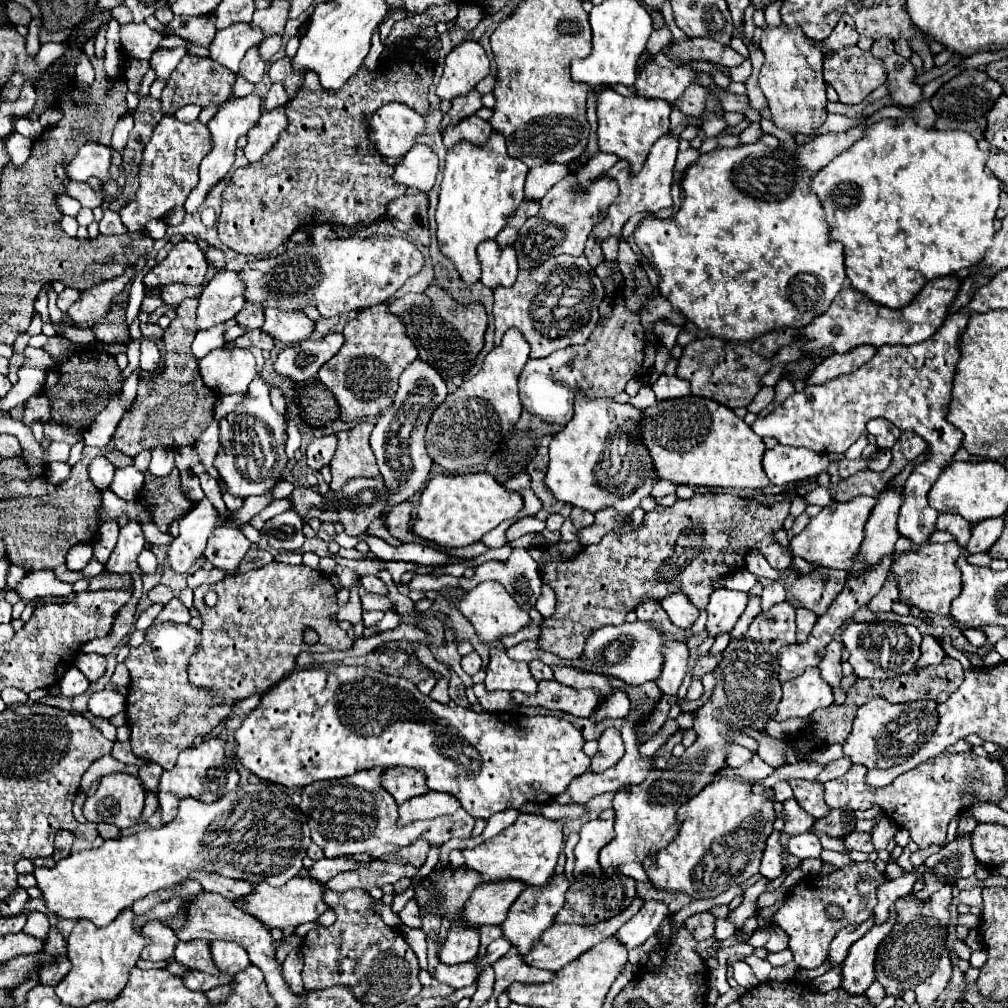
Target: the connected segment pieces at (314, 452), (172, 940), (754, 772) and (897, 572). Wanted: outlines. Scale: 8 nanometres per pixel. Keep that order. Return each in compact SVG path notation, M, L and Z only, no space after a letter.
M327 435L327 437L315 439L305 451L307 453L307 465L313 471L321 471L325 465L331 463L335 449L337 449L337 435Z
M149 921L143 925L143 935L151 939L149 945L143 947L141 959L147 961L169 961L173 957L175 945L179 943L175 931L169 925L163 925L159 921Z
M749 761L747 765L743 765L743 767L739 767L739 769L731 769L731 767L725 767L723 771L719 771L719 775L735 775L735 777L739 777L739 779L765 779L767 775L771 775L775 771L775 767L771 767L771 765L767 765L765 761Z
M957 541L939 543L939 545L925 545L919 551L903 553L891 567L891 573L899 581L901 601L909 601L911 605L919 607L925 613L951 613L951 601L959 597L963 583L961 583L961 569L957 567L961 547Z

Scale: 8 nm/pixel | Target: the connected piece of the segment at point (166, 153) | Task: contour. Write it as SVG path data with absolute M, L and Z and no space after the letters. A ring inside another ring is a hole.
M165 115L143 149L143 159L139 163L139 191L133 201L119 209L127 233L143 233L151 219L163 219L169 211L185 203L191 189L199 183L199 163L203 161L203 155L211 153L211 147L207 125L199 121L179 123L173 115Z

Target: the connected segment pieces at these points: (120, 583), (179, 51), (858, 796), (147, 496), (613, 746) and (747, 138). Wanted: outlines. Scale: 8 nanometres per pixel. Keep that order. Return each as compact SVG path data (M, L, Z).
M99 573L95 577L87 577L89 589L129 589L133 591L133 577L129 573Z
M175 47L175 49L155 49L149 65L157 73L159 79L169 79L171 73L177 69L179 61L187 55L187 47Z
M973 751L951 755L941 753L917 765L915 769L899 775L887 787L867 787L865 773L867 767L853 765L841 779L827 781L825 801L829 809L869 809L873 805L881 805L891 821L911 831L911 839L919 845L919 849L927 849L937 843L947 843L947 825L953 815L969 809L975 803L999 801L1001 795L1005 795L1001 763L995 763L987 757L979 757Z
M173 469L165 477L155 477L148 471L147 480L137 497L153 515L159 531L167 531L171 521L187 515L193 509L193 501L179 493L177 479L179 469Z
M605 729L601 739L599 739L599 751L593 755L591 763L593 763L593 771L595 773L603 773L605 769L617 765L617 761L623 757L625 749L623 749L623 739L621 733L617 729Z
M751 123L751 125L739 135L741 141L743 141L743 143L757 143L757 141L761 141L761 137L759 137L759 129L761 129L759 123Z

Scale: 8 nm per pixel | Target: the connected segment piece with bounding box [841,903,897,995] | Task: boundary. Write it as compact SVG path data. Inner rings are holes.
M895 903L889 909L889 919L877 927L871 927L867 935L851 945L847 959L841 963L845 973L845 991L853 991L853 995L865 993L865 989L875 981L875 959L877 949L883 939L893 931L897 923Z

